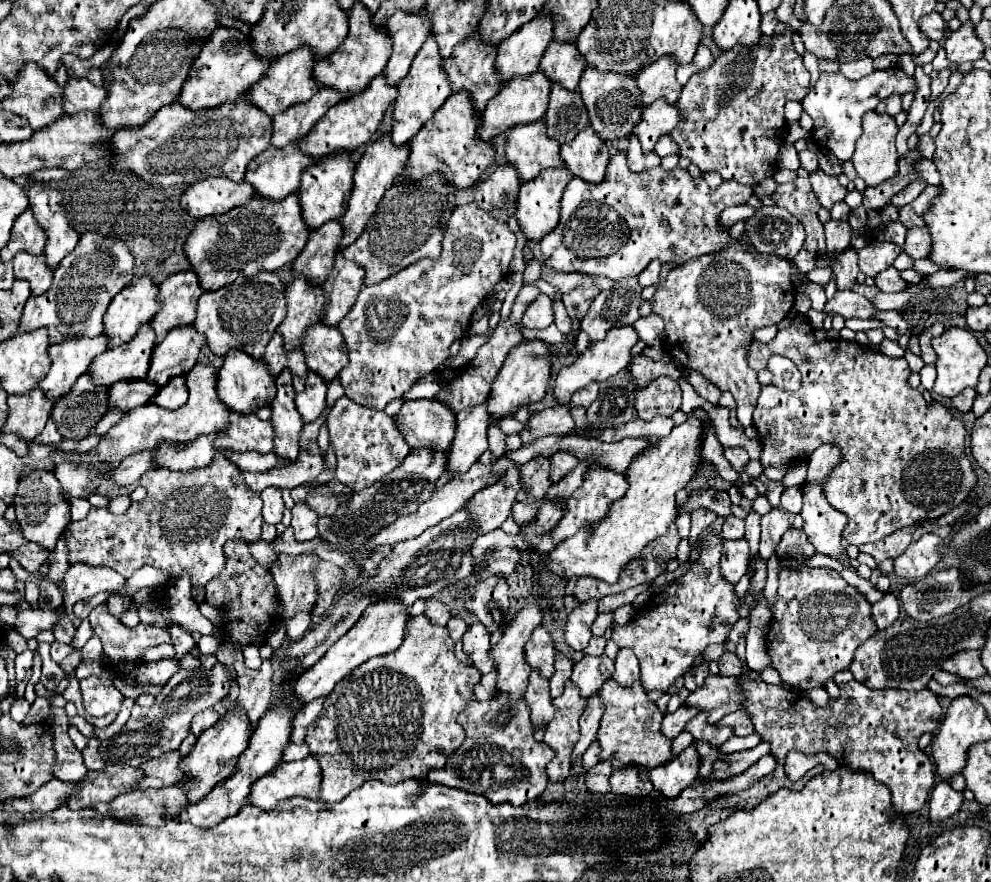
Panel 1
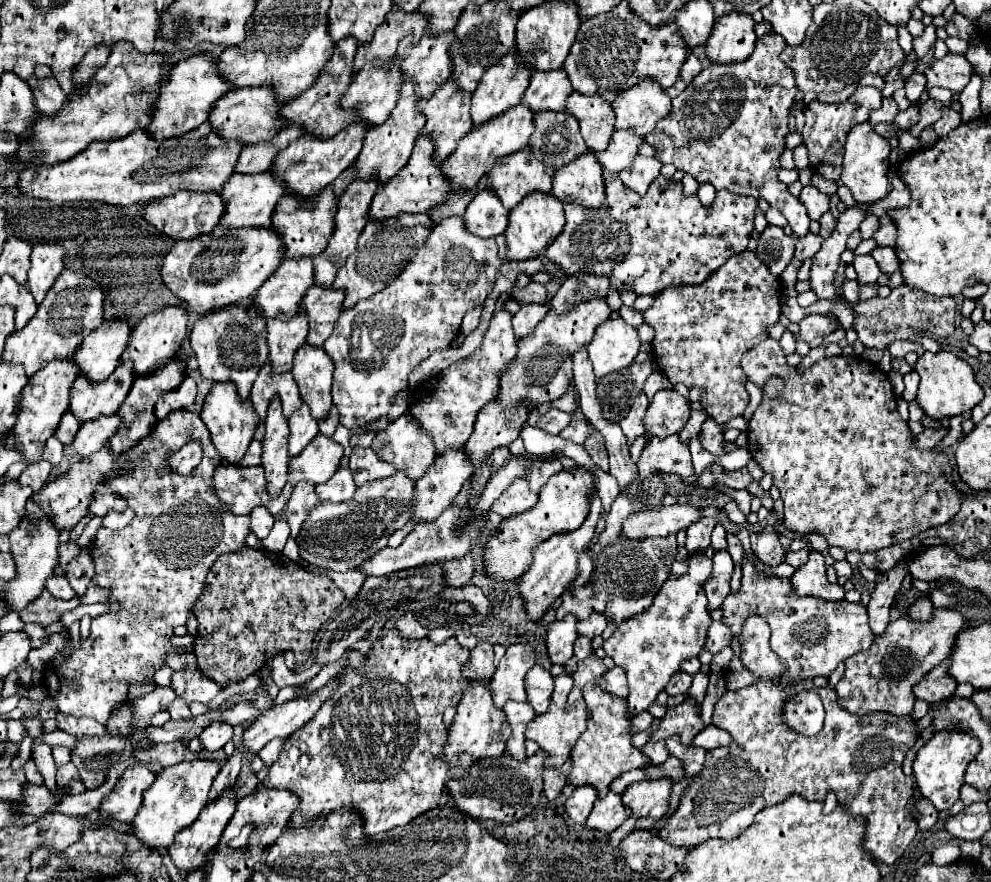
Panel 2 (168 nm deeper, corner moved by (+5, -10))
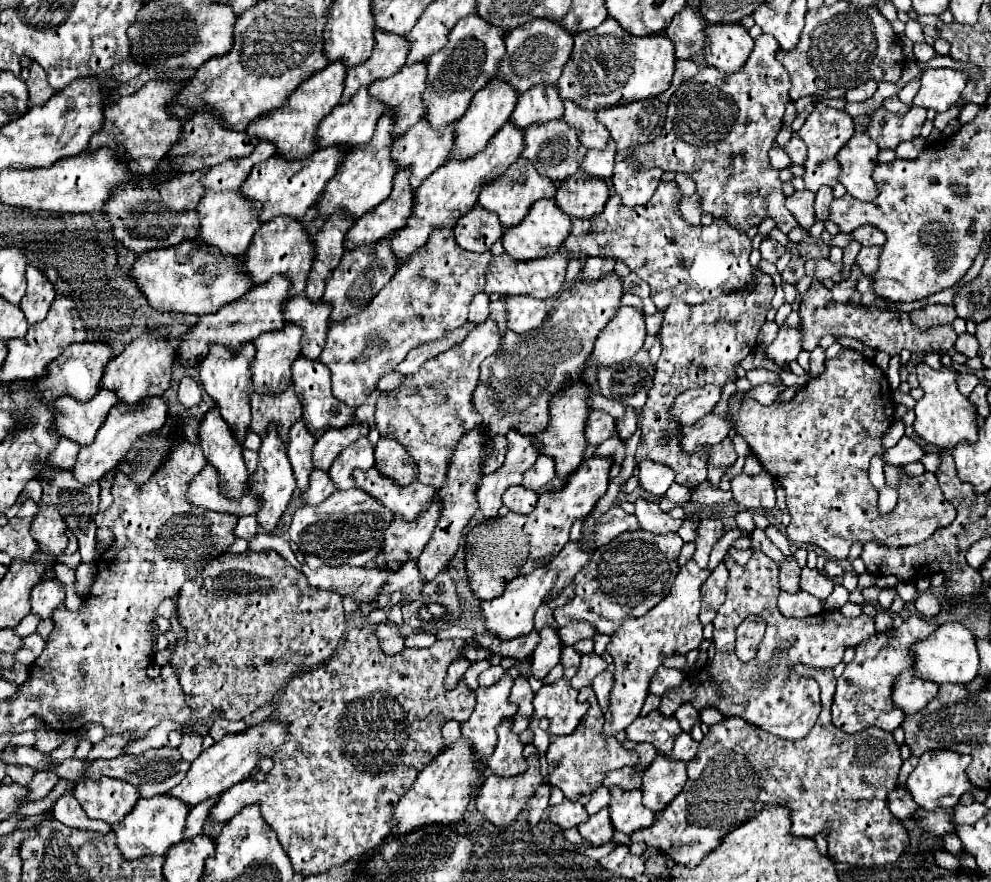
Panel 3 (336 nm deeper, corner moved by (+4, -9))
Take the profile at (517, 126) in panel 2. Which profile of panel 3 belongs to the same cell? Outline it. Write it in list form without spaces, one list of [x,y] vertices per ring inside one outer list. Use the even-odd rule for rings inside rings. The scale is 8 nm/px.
[[[507,122],[491,138],[489,146],[483,152],[475,154],[473,158],[465,162],[449,160],[439,170],[435,170],[427,180],[423,180],[421,186],[415,190],[413,212],[407,218],[405,228],[395,232],[395,236],[391,238],[391,250],[397,256],[397,262],[399,264],[407,262],[419,248],[423,248],[433,228],[455,228],[457,220],[475,206],[481,188],[489,184],[493,178],[499,178],[501,174],[505,174],[505,170],[519,158],[521,150],[523,150],[523,132],[515,130],[515,126]]]

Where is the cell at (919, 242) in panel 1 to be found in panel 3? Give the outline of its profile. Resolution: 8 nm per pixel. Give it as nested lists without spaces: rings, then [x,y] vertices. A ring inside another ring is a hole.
[[[869,246],[869,248],[861,248],[861,252],[857,254],[855,262],[857,262],[857,266],[861,268],[861,272],[865,276],[869,276],[869,274],[873,274],[877,270],[877,266],[879,266],[879,250],[881,250],[879,246]]]

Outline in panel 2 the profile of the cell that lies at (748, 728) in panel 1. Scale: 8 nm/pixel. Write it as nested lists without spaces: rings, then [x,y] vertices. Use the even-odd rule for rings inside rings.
[[[708,725],[706,731],[700,731],[696,737],[694,737],[694,743],[696,747],[704,747],[704,749],[716,749],[716,747],[728,747],[732,741],[732,735],[724,729],[718,729],[714,725]]]

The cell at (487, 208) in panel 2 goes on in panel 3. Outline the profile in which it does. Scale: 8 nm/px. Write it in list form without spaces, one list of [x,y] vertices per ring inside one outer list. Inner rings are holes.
[[[475,206],[471,214],[459,218],[453,232],[459,248],[469,252],[487,252],[503,236],[499,218],[495,218],[495,214],[487,214],[481,206]]]

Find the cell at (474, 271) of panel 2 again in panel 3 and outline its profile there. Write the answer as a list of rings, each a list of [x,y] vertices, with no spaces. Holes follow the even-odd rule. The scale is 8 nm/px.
[[[435,230],[429,244],[397,268],[389,284],[365,306],[363,312],[333,324],[319,360],[331,370],[333,396],[347,406],[361,406],[375,390],[381,376],[391,372],[419,344],[439,340],[445,332],[467,322],[471,298],[483,292],[491,252],[475,254],[455,246],[453,230]]]

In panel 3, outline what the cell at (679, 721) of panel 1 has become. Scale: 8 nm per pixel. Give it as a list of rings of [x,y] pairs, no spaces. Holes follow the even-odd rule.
[[[647,742],[645,744],[637,744],[635,746],[635,752],[639,756],[639,762],[635,766],[641,768],[641,770],[645,770],[651,764],[651,760],[657,756],[657,750],[653,746],[647,746]]]

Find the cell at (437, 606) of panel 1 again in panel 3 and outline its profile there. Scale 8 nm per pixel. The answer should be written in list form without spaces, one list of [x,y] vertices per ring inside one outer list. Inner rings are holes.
[[[379,624],[375,630],[373,630],[379,638],[379,646],[381,646],[381,652],[387,652],[387,654],[397,654],[403,650],[403,642],[405,638],[399,636],[399,630],[395,624]]]

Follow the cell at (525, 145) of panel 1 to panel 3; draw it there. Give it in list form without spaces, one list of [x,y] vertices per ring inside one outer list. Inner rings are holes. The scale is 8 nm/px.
[[[519,158],[513,166],[509,166],[509,170],[503,176],[499,176],[491,184],[483,186],[477,204],[481,208],[485,208],[487,212],[497,214],[503,228],[511,228],[511,226],[517,226],[523,222],[523,218],[527,216],[533,202],[537,202],[541,198],[553,198],[555,191],[555,185],[549,178],[535,174],[535,168],[531,166],[531,162],[527,162],[525,158]]]

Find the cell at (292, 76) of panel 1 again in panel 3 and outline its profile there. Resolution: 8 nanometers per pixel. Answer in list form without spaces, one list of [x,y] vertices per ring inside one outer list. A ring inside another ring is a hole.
[[[193,114],[183,130],[179,140],[175,142],[175,146],[169,148],[169,152],[165,154],[165,160],[175,162],[173,164],[173,172],[175,174],[187,174],[187,172],[197,172],[203,168],[211,168],[221,164],[223,160],[237,160],[237,158],[245,158],[253,152],[253,148],[259,142],[251,142],[251,138],[247,138],[245,132],[233,132],[233,130],[225,130],[223,126],[219,126],[219,118],[211,116],[211,114]]]

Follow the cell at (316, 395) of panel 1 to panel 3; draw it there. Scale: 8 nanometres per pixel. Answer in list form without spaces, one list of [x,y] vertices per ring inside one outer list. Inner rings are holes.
[[[303,420],[295,422],[295,426],[291,428],[289,436],[291,436],[291,442],[289,442],[289,448],[287,448],[287,456],[291,460],[291,466],[293,466],[299,490],[305,490],[309,486],[309,474],[313,472],[311,454],[313,454],[315,438],[305,428]]]

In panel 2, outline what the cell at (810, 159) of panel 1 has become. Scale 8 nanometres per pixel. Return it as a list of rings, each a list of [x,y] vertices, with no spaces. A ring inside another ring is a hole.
[[[798,145],[794,149],[794,163],[796,163],[796,171],[804,171],[804,169],[810,169],[810,163],[808,163],[808,151],[804,145]]]

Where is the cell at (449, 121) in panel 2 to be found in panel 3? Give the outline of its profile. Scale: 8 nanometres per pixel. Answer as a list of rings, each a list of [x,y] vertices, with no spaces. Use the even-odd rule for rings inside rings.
[[[421,120],[403,138],[395,140],[391,156],[399,168],[411,168],[409,184],[413,190],[423,178],[447,162],[447,154],[453,146],[453,132],[455,126],[447,126],[447,130],[431,130],[431,126]]]

